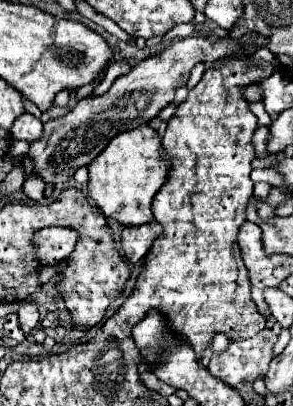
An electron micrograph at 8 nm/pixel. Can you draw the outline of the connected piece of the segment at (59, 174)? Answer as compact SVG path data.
M191 36L187 40L175 42L167 46L163 52L149 56L141 60L137 66L131 68L129 74L119 76L107 94L97 98L83 98L77 102L77 106L63 118L49 120L45 124L43 138L39 142L31 144L29 154L35 160L35 174L41 174L47 184L63 184L77 168L87 166L93 158L99 156L101 150L105 150L107 142L115 138L117 134L125 130L133 130L141 124L151 122L165 106L173 102L175 90L179 86L185 86L189 80L189 72L195 64L203 62L209 66L215 60L227 58L235 52L243 52L245 44L243 40L233 38L219 38L215 44L209 42L209 38L203 36Z

